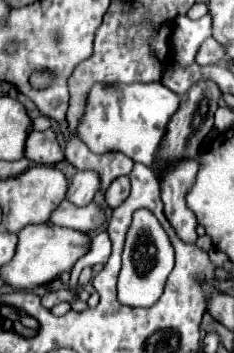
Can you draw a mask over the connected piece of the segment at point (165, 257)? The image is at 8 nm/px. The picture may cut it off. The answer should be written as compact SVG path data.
M138 210L134 214L130 232L126 236L124 252L122 252L122 270L118 276L118 300L128 306L150 306L154 304L164 290L166 278L174 268L174 248L156 220L156 216L148 210Z

